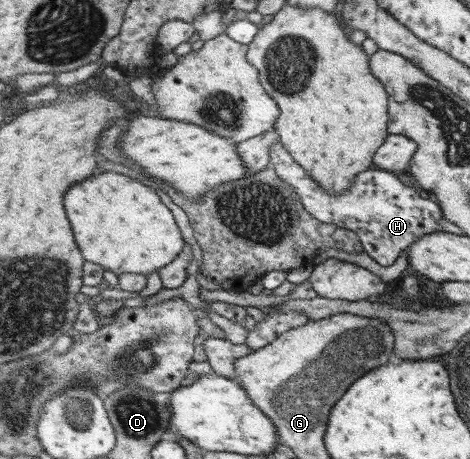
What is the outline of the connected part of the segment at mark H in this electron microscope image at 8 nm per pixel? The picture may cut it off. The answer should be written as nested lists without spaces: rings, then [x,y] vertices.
[[[281,142],[273,144],[271,154],[270,168],[276,170],[284,182],[294,187],[310,215],[322,222],[354,231],[375,264],[392,266],[400,254],[419,238],[438,232],[438,224],[445,218],[440,203],[422,198],[416,187],[408,187],[400,182],[398,173],[393,171],[371,168],[361,172],[355,183],[342,194],[330,194],[304,166],[298,164],[288,147]]]

